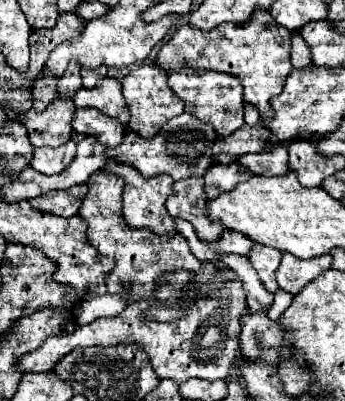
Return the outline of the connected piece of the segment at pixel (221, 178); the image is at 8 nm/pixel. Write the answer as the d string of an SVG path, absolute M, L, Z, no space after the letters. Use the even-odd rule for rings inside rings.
M232 162L232 164L228 164L228 166L224 166L224 164L212 166L212 168L204 174L206 200L212 200L212 198L220 196L222 192L232 190L238 182L246 182L248 178L252 178L250 170L242 170L242 166L238 166L238 162Z

